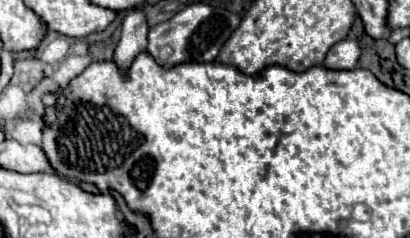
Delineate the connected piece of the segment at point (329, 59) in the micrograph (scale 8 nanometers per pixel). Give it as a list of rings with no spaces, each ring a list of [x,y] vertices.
[[[346,38],[328,50],[324,66],[332,70],[354,70],[358,64],[358,58],[360,58],[358,40]]]

